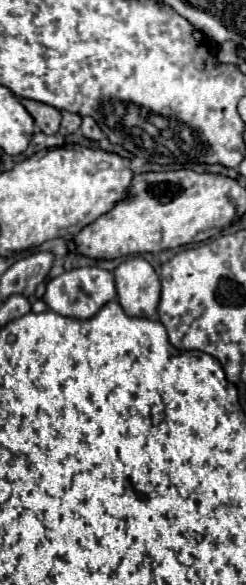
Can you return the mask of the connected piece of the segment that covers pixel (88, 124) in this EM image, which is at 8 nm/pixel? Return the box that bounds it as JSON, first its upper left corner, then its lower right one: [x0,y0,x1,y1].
[80,118,104,142]

